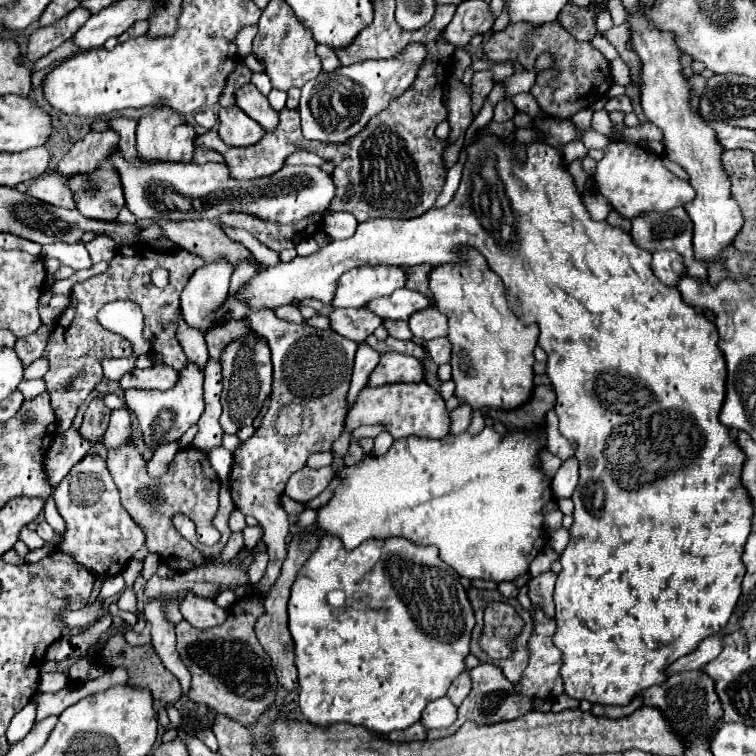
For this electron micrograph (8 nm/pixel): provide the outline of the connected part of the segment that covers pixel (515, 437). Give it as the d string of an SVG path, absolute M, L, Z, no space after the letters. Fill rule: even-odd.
M485 428L483 432L479 432L477 436L471 436L469 432L463 432L459 436L445 436L441 440L423 440L423 438L411 438L411 440L397 440L393 442L391 450L385 456L367 456L363 462L359 462L357 466L349 466L345 468L339 478L343 478L341 486L337 486L335 496L323 506L319 508L319 516L317 516L317 526L323 532L335 534L343 540L347 550L353 550L355 546L359 546L363 540L367 538L387 538L387 536L403 536L415 544L421 546L429 546L435 544L439 548L439 556L445 564L449 564L459 576L465 578L485 578L485 580L493 580L493 582L511 582L517 576L525 574L529 570L529 564L535 556L535 542L541 538L543 532L543 512L541 508L553 498L551 496L551 478L547 478L543 472L537 470L537 452L545 446L545 436L537 436L537 434L525 434L525 432L507 432L507 436L497 434L493 428Z

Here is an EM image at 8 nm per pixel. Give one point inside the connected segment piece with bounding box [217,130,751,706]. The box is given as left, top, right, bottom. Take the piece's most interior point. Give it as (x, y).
(653, 567)

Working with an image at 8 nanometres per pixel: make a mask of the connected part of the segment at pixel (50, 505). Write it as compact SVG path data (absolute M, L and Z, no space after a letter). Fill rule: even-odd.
M53 494L49 496L44 505L45 520L50 526L58 533L63 536L65 532L65 522L60 514L57 512L56 505L54 502Z

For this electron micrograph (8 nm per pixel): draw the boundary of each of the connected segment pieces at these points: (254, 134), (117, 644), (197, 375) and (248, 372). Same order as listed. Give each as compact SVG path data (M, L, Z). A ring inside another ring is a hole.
M219 108L219 136L227 146L257 144L265 132L241 108Z
M119 616L113 618L113 624L111 624L113 634L109 636L107 644L103 646L103 650L101 650L101 654L95 658L95 662L97 662L99 666L107 666L107 668L125 668L127 674L129 674L129 686L131 686L131 688L137 688L137 686L139 686L139 688L151 690L151 694L153 694L155 700L161 700L161 702L165 702L165 704L177 702L179 696L181 696L179 680L163 666L163 662L161 662L161 658L157 656L157 652L155 652L153 646L131 646L131 644L125 640L125 636L119 632L119 630L123 628L123 622L125 622L125 620L119 618Z
M189 364L177 382L175 388L171 390L139 390L139 388L129 388L125 390L125 406L137 416L141 432L143 432L143 442L145 446L155 452L159 446L177 442L193 424L197 424L199 416L203 414L203 372Z
M255 334L247 336L247 340L237 340L223 352L223 392L221 392L221 418L219 424L225 434L235 434L243 426L251 426L255 416L259 414L265 398L271 394L271 352L263 338Z

